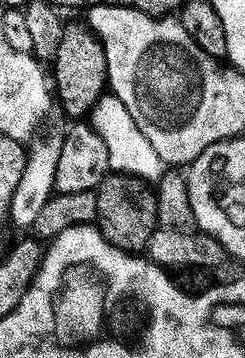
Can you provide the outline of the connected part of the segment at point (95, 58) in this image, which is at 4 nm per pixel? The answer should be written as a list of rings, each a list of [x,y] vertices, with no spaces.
[[[66,23],[61,32],[57,52],[52,60],[52,91],[56,101],[62,105],[62,111],[67,120],[78,121],[89,116],[93,107],[102,95],[107,94],[108,80],[106,78],[106,50],[102,40],[87,24]]]

